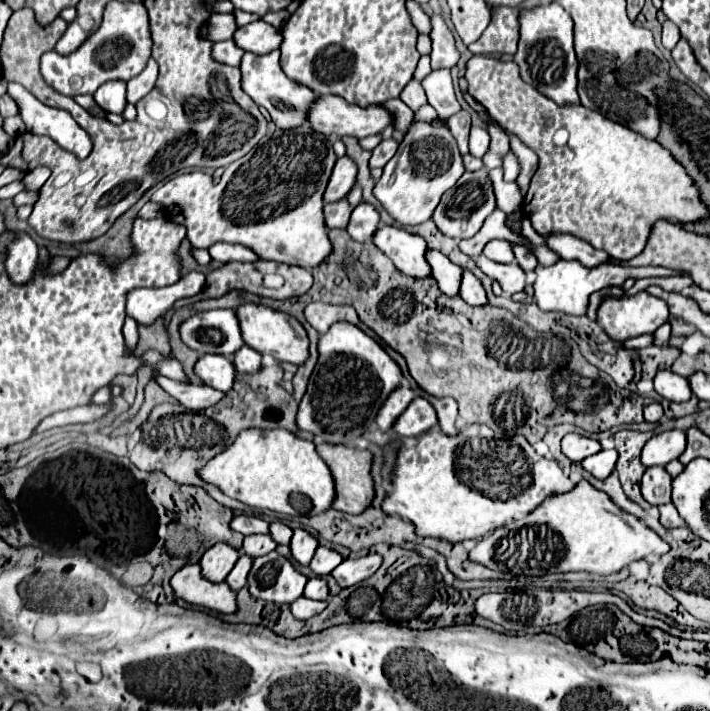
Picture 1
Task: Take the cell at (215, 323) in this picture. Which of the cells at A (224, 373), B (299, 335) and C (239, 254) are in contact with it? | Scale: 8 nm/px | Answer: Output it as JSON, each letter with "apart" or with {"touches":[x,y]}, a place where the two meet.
{"A":{"touches":[218,355]},"B":{"touches":[239,327]},"C":"apart"}

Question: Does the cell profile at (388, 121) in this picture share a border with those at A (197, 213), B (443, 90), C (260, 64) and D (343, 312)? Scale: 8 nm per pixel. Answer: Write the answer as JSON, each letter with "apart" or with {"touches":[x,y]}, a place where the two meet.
{"A":{"touches":[317,131]},"B":"apart","C":{"touches":[310,109]},"D":"apart"}

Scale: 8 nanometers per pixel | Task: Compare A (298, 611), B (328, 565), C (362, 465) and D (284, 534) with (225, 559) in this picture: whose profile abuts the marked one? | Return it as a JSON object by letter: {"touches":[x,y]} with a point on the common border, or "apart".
{"A":"apart","B":"apart","C":"apart","D":"apart"}

